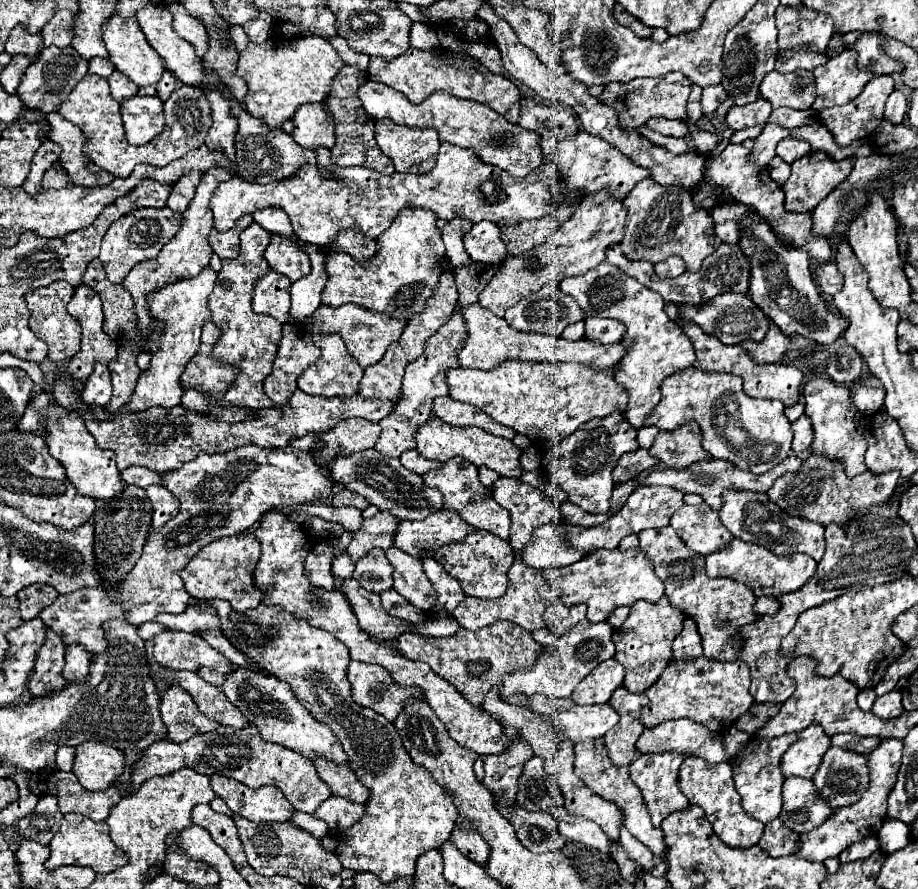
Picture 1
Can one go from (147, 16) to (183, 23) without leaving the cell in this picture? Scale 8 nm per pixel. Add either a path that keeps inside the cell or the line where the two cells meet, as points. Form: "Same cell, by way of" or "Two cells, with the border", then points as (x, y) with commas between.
Two cells, with the border (168, 6), (173, 15), (172, 27), (174, 31), (182, 39), (189, 41), (194, 46), (196, 55), (202, 60)

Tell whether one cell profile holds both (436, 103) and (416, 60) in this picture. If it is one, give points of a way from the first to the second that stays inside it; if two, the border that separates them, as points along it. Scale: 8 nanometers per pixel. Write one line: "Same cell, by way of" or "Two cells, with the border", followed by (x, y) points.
Two cells, with the border (402, 94), (415, 104), (422, 103), (432, 93), (439, 90), (447, 91), (454, 95), (454, 97), (463, 98)

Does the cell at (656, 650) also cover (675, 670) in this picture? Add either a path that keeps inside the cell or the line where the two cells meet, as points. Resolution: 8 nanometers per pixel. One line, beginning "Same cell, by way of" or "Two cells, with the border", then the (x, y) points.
Two cells, with the border (643, 694), (645, 690), (648, 690), (648, 687), (651, 687), (660, 678), (669, 660), (673, 660)

